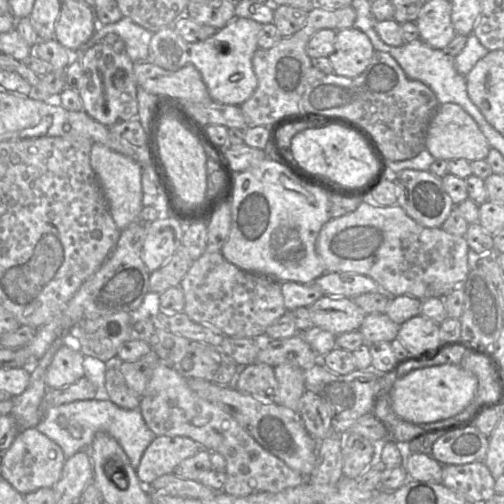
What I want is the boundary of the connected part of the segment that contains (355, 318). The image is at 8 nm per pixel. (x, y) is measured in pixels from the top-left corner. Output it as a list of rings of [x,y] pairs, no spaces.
[[[323,295],[308,307],[314,326],[335,336],[358,330],[367,315],[353,298]]]

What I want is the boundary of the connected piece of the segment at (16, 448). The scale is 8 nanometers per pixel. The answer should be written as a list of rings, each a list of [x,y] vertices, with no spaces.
[[[36,428],[20,431],[2,460],[2,478],[20,494],[25,495],[40,488],[53,488],[61,476],[66,457],[61,447]]]

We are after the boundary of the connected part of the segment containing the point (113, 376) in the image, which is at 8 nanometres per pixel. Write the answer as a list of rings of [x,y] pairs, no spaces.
[[[111,358],[106,361],[105,386],[109,394],[109,400],[123,409],[139,409],[140,396],[136,395],[126,384],[119,369],[118,361],[120,361],[118,358]]]

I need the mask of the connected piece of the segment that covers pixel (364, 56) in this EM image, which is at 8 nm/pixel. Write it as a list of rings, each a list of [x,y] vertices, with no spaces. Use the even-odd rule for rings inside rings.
[[[351,27],[336,31],[334,50],[328,58],[336,75],[353,78],[364,72],[374,52],[369,37]]]

